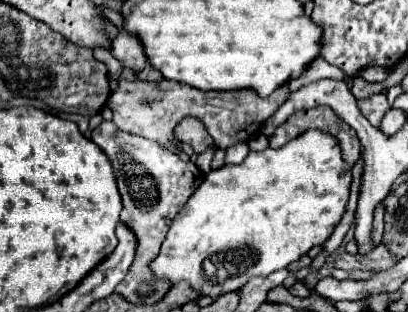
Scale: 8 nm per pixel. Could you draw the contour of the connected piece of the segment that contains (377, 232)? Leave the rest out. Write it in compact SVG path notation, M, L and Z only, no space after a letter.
M382 202L379 203L374 211L373 229L372 229L372 241L374 246L378 246L383 237L384 231L384 209Z

